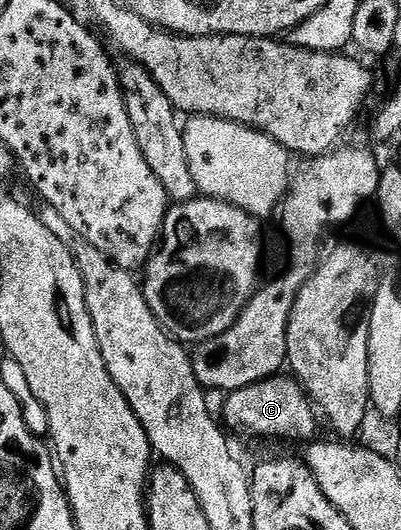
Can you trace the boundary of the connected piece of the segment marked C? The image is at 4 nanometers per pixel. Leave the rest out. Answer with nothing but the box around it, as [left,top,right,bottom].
[223,375,318,442]

